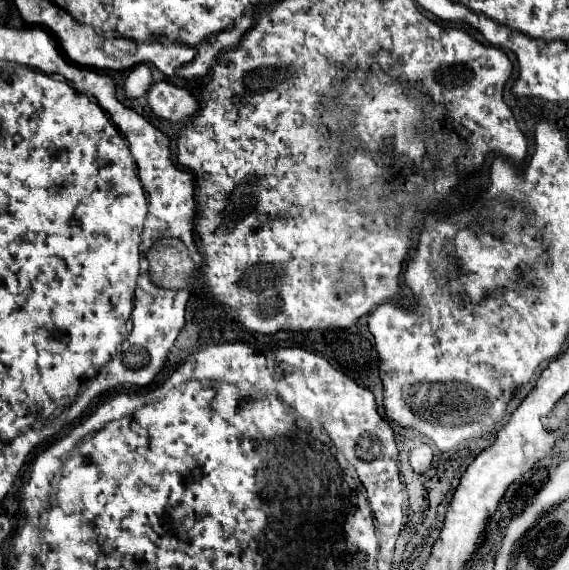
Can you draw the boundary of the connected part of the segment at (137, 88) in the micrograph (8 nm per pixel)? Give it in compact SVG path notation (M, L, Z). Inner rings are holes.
M140 63L134 69L130 69L130 73L128 73L126 81L124 81L124 93L126 93L128 99L136 99L136 97L146 95L150 85L152 85L150 69L148 69L148 65Z

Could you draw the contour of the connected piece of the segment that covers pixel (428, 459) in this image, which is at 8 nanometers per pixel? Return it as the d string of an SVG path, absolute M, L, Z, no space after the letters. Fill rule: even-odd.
M418 445L410 451L410 465L416 473L426 473L432 465L432 449L428 445Z

